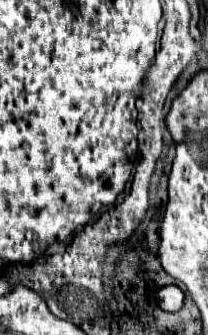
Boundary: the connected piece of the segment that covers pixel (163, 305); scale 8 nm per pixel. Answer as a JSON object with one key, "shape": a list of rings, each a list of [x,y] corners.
{"shape":[[[166,285],[154,291],[154,299],[162,311],[178,311],[184,303],[184,293],[178,285]]]}

